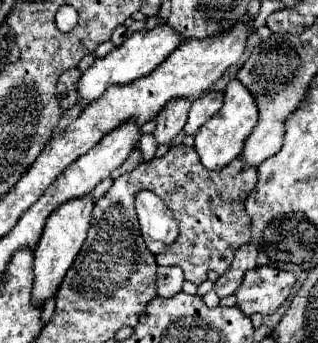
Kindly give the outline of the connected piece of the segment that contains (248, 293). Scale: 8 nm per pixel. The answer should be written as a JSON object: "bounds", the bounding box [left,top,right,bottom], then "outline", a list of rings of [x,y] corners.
{"bounds":[236,266,296,316],"outline":[[[258,266],[256,270],[248,270],[240,290],[236,292],[238,308],[252,316],[252,314],[274,314],[284,300],[290,296],[290,290],[296,284],[296,274],[272,268],[272,266]]]}

